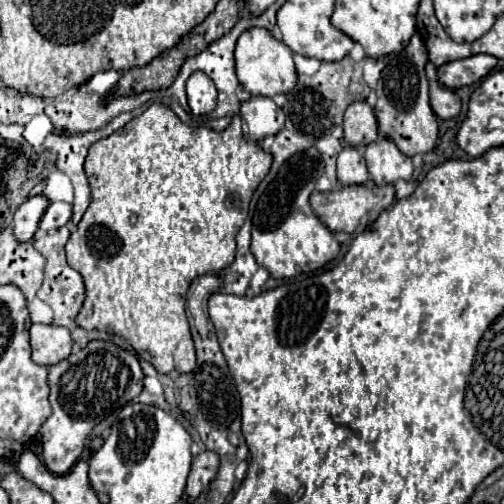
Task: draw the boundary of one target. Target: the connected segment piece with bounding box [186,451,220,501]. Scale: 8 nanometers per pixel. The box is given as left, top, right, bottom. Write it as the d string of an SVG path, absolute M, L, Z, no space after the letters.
M204 451L192 459L192 469L188 475L188 485L186 485L186 493L190 501L194 501L198 493L210 483L210 479L216 477L218 461L220 461L218 455L212 451Z

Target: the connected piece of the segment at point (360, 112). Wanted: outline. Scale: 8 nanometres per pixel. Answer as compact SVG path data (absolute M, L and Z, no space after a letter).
M354 101L344 113L344 137L354 147L368 145L378 139L378 121L374 109L366 101Z

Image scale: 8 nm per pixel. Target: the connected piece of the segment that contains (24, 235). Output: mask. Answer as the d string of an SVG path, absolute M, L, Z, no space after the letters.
M44 195L30 197L26 203L18 207L18 211L14 213L14 221L12 221L14 237L18 243L26 243L34 237L40 215L44 213L44 207L48 207L48 199Z

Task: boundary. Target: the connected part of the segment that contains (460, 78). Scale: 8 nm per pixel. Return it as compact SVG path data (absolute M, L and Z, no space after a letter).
M472 55L466 59L446 63L444 67L438 69L438 81L442 85L446 85L448 89L474 85L490 73L490 69L496 65L496 61L498 59L492 55Z

